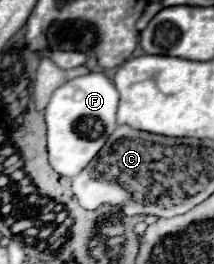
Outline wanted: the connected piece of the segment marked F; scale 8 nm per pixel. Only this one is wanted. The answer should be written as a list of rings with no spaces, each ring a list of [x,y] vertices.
[[[90,72],[62,84],[50,98],[46,106],[46,126],[48,126],[48,156],[52,168],[74,178],[80,174],[88,162],[100,152],[108,136],[116,130],[116,108],[118,90],[104,72]]]

